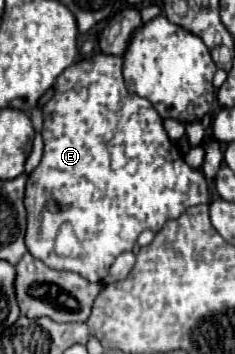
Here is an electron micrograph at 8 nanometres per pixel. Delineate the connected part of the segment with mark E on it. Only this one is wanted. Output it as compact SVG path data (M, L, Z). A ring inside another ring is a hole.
M98 53L90 59L84 59L80 63L74 63L70 67L66 67L56 81L56 91L54 97L44 103L42 107L44 113L44 129L42 129L42 137L44 137L44 155L40 165L28 175L28 183L26 183L26 211L28 211L28 229L26 229L26 247L28 251L40 259L44 265L56 269L56 271L74 271L78 275L82 275L88 281L102 281L108 275L110 265L114 263L114 259L126 251L132 251L138 235L146 229L158 233L160 227L164 227L164 223L168 219L176 219L180 217L188 207L192 205L200 205L200 203L208 203L210 195L208 195L208 185L204 175L198 169L192 169L182 153L176 149L176 145L170 141L164 125L162 125L162 117L158 115L158 111L152 107L152 103L136 93L128 93L124 79L122 79L122 57L116 55L106 55L106 53Z

